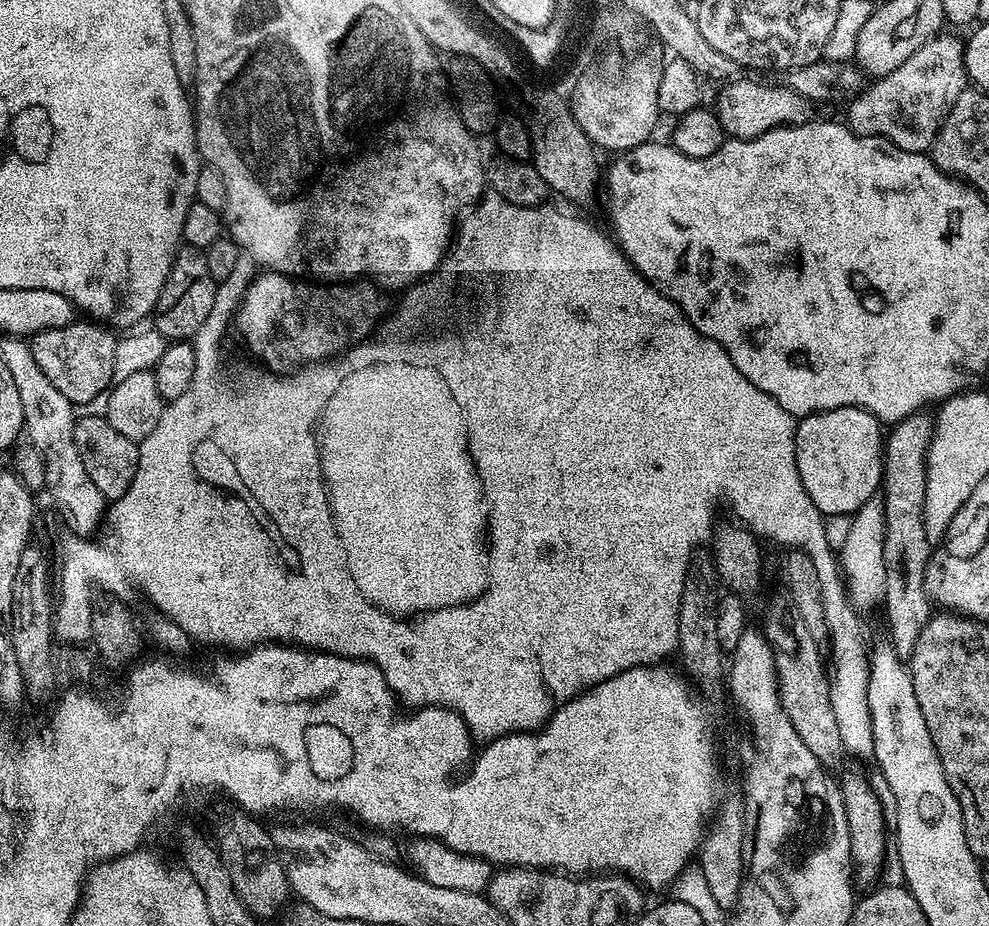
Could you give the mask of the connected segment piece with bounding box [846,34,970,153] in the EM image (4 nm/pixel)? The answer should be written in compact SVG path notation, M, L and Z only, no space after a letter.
M947 34L935 36L923 44L898 66L898 70L868 84L866 90L852 100L846 117L848 127L860 136L881 136L907 152L927 153L935 145L954 102L958 102L964 89L969 87L964 45L963 39Z

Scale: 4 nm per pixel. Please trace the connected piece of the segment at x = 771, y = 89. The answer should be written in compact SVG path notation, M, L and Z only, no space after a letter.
M739 78L723 85L719 91L716 113L725 133L735 139L752 139L772 128L803 124L809 117L808 102L786 85L764 86L747 78Z

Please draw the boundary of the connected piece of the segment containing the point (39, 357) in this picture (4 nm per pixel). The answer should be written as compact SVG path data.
M77 322L54 330L39 332L30 340L34 359L38 362L39 369L50 378L51 385L75 406L88 404L91 400L98 399L100 395L101 399L109 391L116 376L114 350L117 337L99 323L87 323Z

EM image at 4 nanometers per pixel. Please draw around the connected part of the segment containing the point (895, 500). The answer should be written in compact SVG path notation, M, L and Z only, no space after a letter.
M927 411L915 412L904 420L891 425L884 442L884 479L882 481L882 503L884 506L884 561L886 562L886 590L882 601L884 616L888 619L888 632L892 648L901 658L911 657L918 642L918 634L934 614L934 604L928 595L924 572L928 569L934 551L933 541L926 534L924 507L926 506L926 478L928 477L928 447L936 421Z

